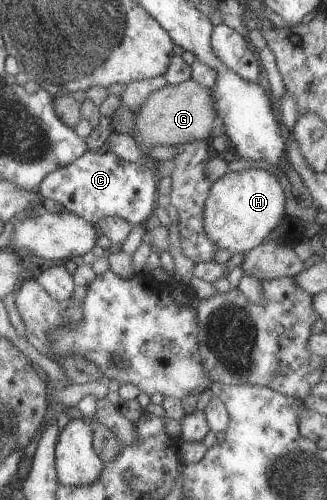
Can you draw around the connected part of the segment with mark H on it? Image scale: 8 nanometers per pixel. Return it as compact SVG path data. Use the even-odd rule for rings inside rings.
M260 169L224 173L209 188L202 209L202 228L218 248L243 253L259 245L283 219L285 196L279 177Z

